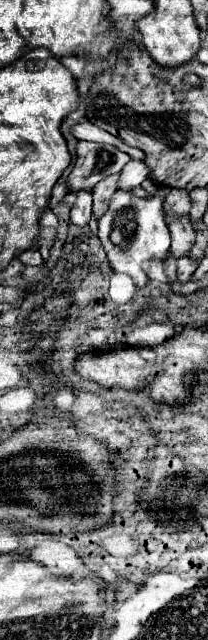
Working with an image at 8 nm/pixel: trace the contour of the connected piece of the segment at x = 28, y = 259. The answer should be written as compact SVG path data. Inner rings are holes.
M33 246L31 250L25 250L25 252L19 256L19 260L21 260L25 266L39 266L39 264L43 264L43 258L41 258L37 246Z

